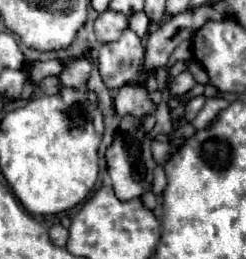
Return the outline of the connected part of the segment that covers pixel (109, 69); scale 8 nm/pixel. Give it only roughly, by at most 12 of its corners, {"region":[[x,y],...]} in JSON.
{"region":[[125,29],[99,47],[99,73],[109,89],[135,83],[141,39]]}

